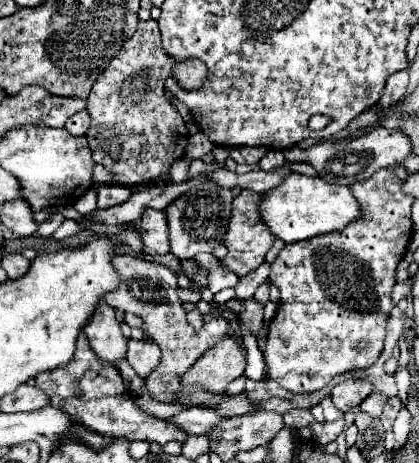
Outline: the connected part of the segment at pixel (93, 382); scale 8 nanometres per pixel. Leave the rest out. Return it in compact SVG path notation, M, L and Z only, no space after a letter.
M84 334L78 336L74 358L68 364L42 372L36 378L38 378L38 388L48 394L54 408L60 408L70 416L80 418L88 430L100 432L102 436L124 436L128 440L148 440L158 444L166 444L172 440L184 444L188 438L188 434L172 420L162 420L158 416L140 410L138 404L132 400L132 394L124 384L118 368L102 364L90 350L88 338Z

